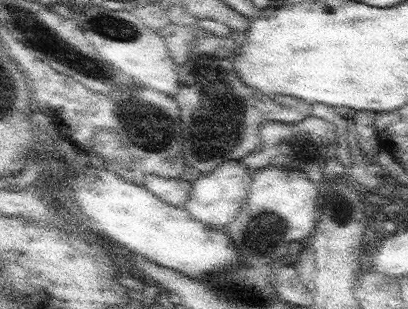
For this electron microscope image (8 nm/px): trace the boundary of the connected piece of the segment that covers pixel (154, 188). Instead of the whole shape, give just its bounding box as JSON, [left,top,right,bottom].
[144,174,192,207]

